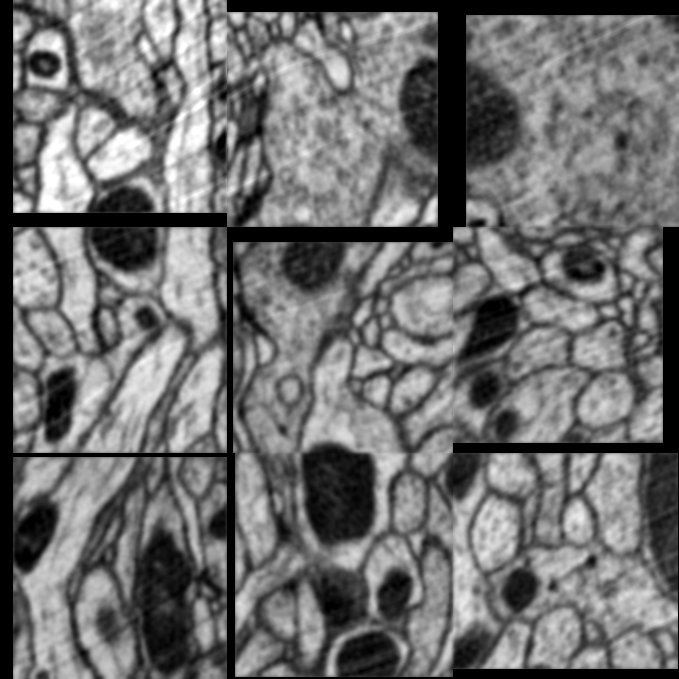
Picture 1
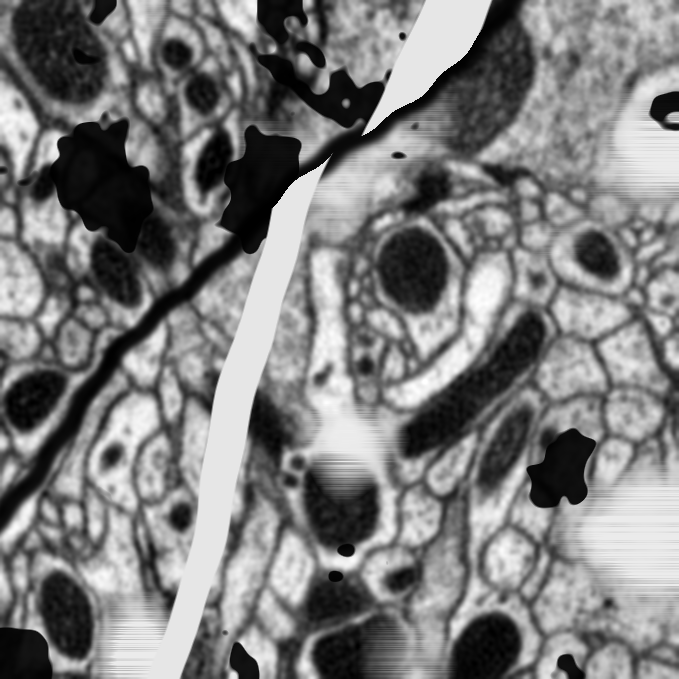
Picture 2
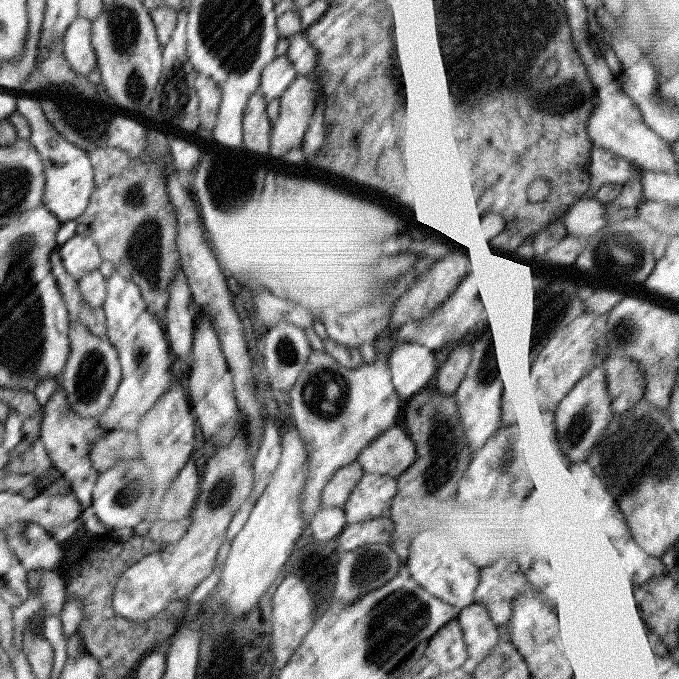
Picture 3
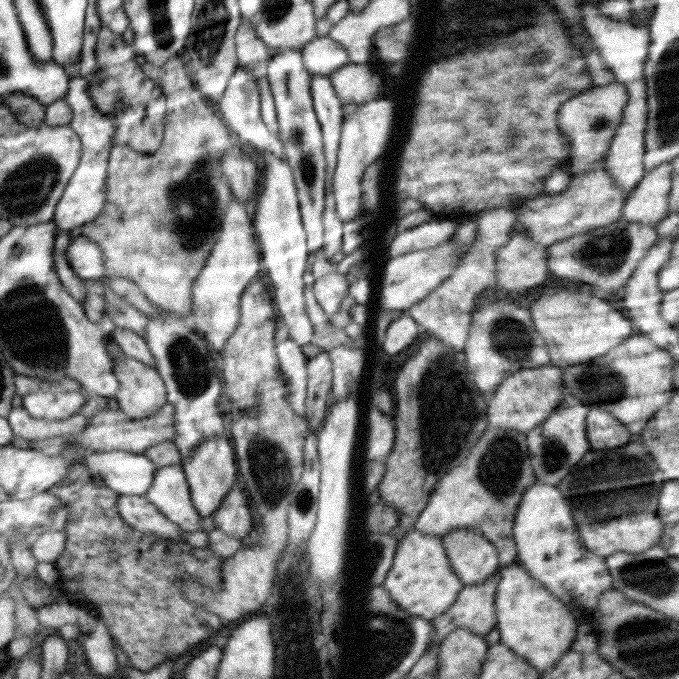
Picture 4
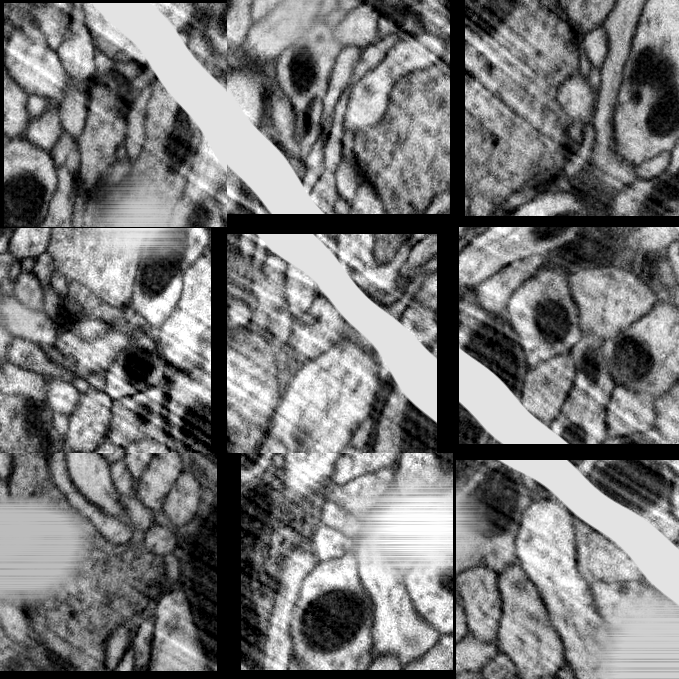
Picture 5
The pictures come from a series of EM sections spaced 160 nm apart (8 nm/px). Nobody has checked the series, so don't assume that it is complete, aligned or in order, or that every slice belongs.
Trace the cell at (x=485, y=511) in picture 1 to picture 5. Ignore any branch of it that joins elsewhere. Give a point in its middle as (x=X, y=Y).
(x=439, y=588)

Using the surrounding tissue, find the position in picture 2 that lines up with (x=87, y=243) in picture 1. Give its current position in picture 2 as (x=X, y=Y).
(x=72, y=252)

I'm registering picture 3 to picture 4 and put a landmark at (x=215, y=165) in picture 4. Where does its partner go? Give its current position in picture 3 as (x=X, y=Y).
(x=181, y=154)

